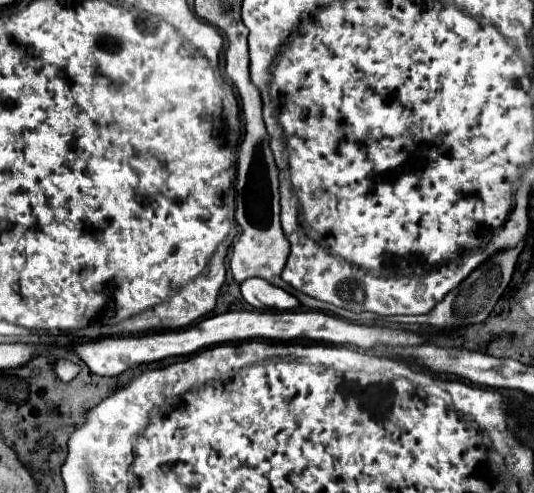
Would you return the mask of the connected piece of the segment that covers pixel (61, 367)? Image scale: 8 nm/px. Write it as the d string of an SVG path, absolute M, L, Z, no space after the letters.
M58 360L56 362L56 374L62 382L70 382L79 373L79 367L76 364L72 364L70 360Z

